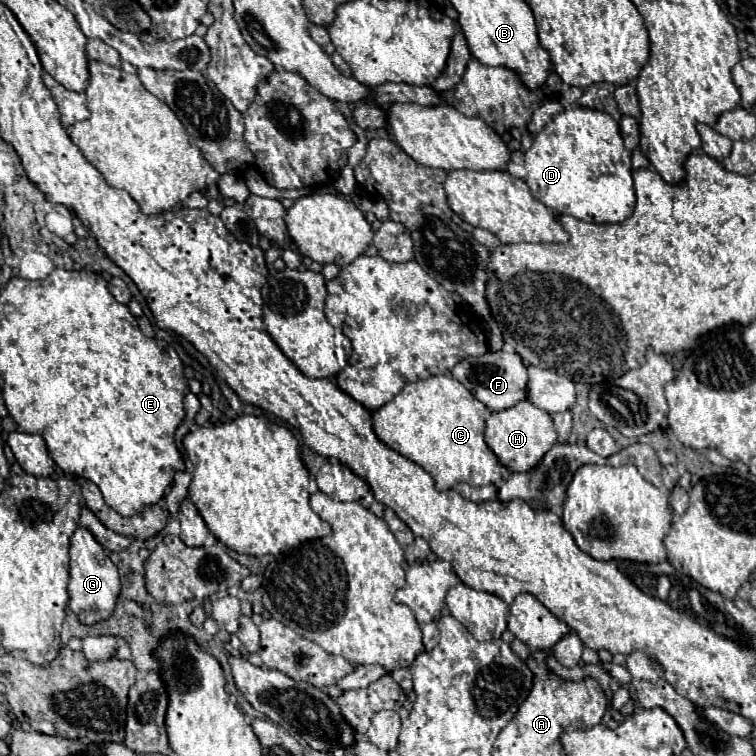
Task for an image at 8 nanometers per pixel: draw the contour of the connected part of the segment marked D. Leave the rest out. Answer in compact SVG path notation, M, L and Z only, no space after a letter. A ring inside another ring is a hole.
M572 106L556 114L546 128L536 134L530 150L524 154L524 168L528 172L526 184L530 186L532 196L556 214L568 214L594 224L618 224L634 212L636 196L632 186L630 152L622 142L618 122L602 110Z

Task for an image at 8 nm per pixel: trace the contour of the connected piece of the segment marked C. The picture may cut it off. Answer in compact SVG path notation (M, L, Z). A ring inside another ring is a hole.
M430 376L428 380L406 384L394 400L378 408L372 414L372 426L380 442L396 450L398 454L406 456L408 460L416 462L418 466L422 466L434 478L438 490L450 490L458 482L466 482L472 486L498 484L506 476L508 470L500 464L496 454L484 442L484 426L486 426L488 414L490 410L480 400L476 400L456 378Z

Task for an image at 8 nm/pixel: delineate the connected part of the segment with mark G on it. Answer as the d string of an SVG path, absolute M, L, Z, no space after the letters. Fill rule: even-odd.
M78 528L70 538L70 582L68 582L68 608L84 624L94 624L110 616L120 592L118 568L104 554L96 538L86 530Z

